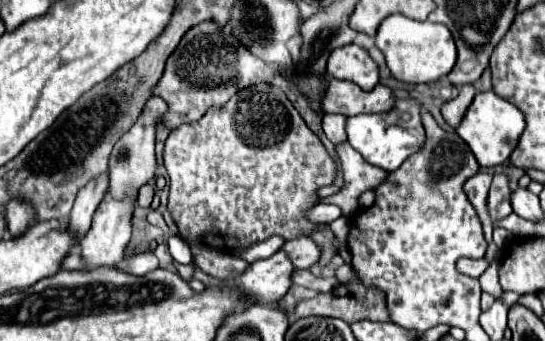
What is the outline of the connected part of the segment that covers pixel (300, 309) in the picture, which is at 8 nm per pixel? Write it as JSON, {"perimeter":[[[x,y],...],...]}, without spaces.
{"perimeter":[[[354,271],[354,277],[342,285],[338,285],[336,289],[332,289],[330,293],[318,293],[314,299],[304,299],[296,305],[294,309],[294,319],[300,317],[310,317],[310,315],[320,315],[320,317],[338,317],[346,323],[354,323],[354,321],[390,321],[388,309],[386,309],[386,295],[376,289],[376,287],[368,287],[362,283],[360,275]]]}

